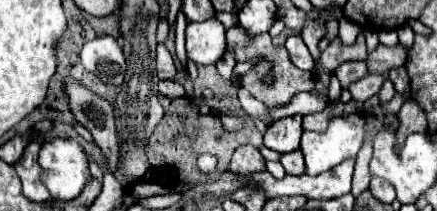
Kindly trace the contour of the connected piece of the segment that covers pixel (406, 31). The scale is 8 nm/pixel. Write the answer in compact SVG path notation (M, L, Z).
M409 25L400 26L397 29L399 42L407 49L410 49L414 43L415 33Z

